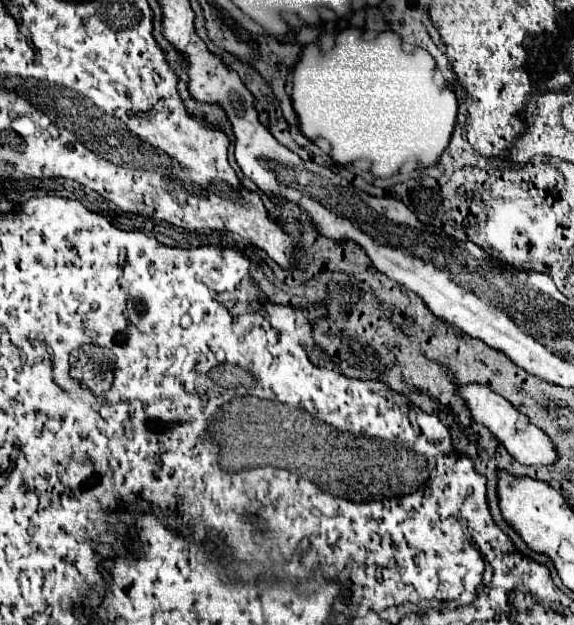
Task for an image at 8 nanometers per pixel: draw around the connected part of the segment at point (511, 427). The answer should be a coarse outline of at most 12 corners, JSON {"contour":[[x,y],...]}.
{"contour":[[482,384],[458,388],[474,420],[520,464],[554,464],[554,442]]}

